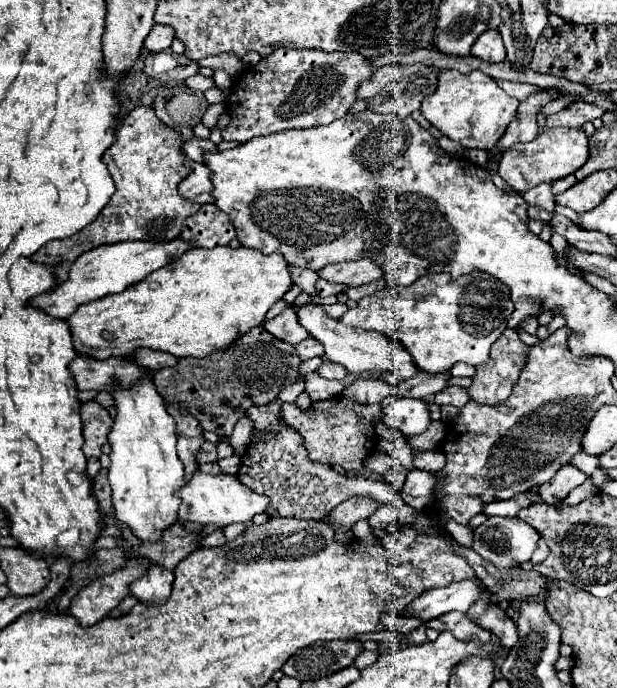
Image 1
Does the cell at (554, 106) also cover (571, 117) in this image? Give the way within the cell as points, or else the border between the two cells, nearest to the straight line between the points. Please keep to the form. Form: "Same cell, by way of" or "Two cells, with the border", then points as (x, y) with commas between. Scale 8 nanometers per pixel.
Two cells, with the border (548, 116), (563, 111), (566, 108), (568, 108), (571, 105), (571, 103), (576, 102)

